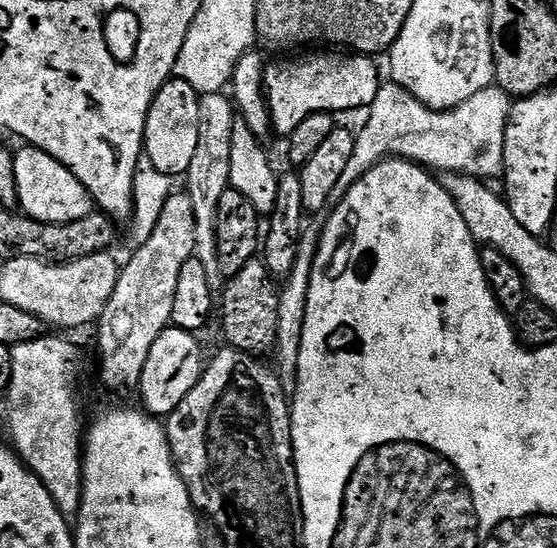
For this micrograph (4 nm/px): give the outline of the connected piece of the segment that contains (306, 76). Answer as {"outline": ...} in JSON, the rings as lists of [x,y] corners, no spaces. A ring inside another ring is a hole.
{"outline":[[[310,52],[307,58],[294,56],[291,62],[272,61],[265,67],[265,100],[270,110],[270,125],[275,135],[288,136],[304,120],[313,114],[339,112],[338,110],[358,110],[369,108],[376,100],[380,85],[378,66],[373,57],[353,52]]]}

